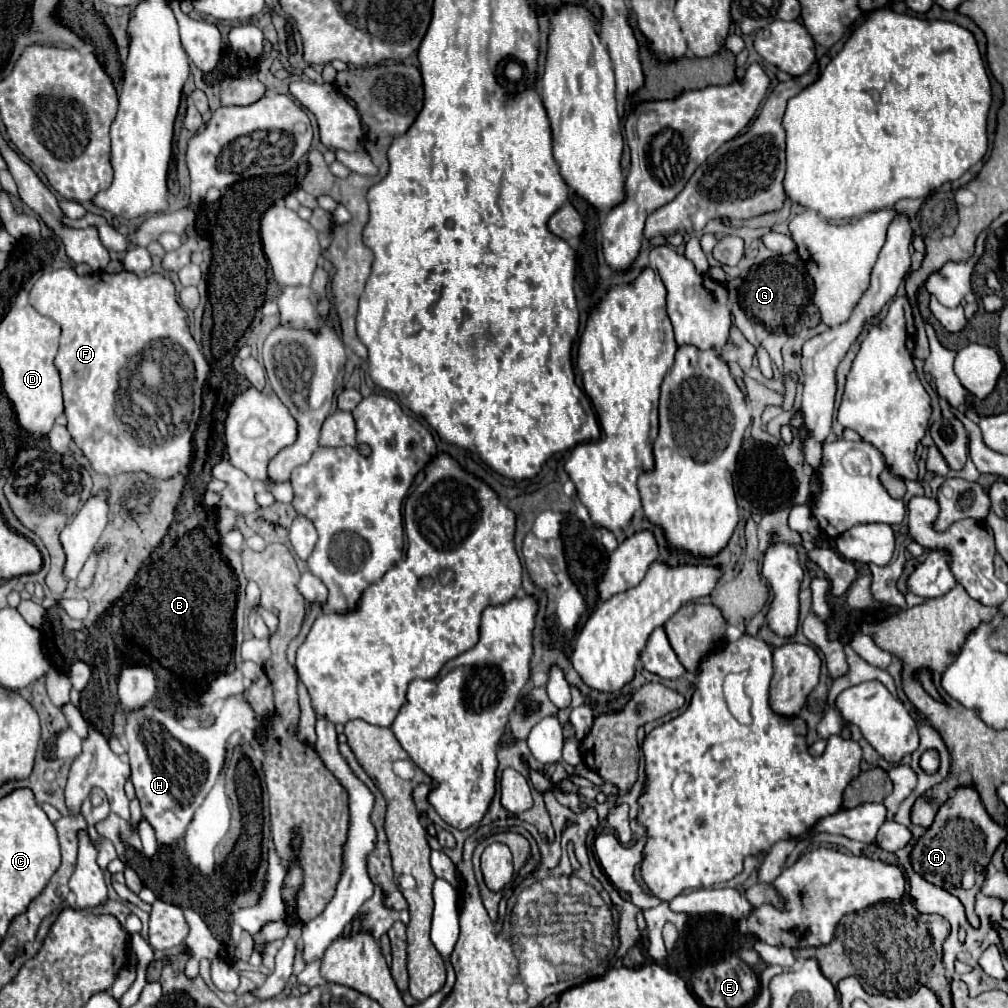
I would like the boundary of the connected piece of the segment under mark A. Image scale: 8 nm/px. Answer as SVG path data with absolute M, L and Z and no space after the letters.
M959 786L935 814L933 824L917 838L911 850L911 866L929 884L945 888L949 894L955 890L971 890L975 884L983 884L985 868L991 862L993 852L1005 840L1007 828L993 822L983 808L979 794L971 786Z

